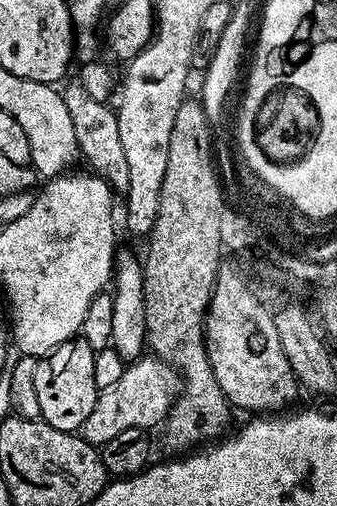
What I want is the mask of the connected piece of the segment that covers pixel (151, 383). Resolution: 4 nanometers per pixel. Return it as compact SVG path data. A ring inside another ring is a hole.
M144 355L124 368L121 379L117 379L113 387L100 392L97 403L93 403L93 411L89 411L89 419L85 419L81 436L90 445L102 447L109 443L109 439L117 439L121 431L151 431L158 421L160 424L171 412L180 389L181 378L171 366L154 355Z

